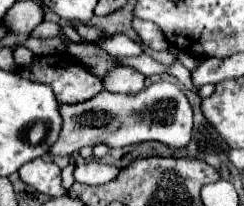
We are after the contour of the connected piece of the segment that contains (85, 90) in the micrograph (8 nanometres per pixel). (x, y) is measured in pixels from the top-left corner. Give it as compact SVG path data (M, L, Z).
M34 62L22 68L22 72L26 78L34 82L38 80L42 84L50 84L54 90L54 96L62 104L84 102L86 98L92 98L102 90L102 80L86 72L84 66L82 66L82 72L70 72L68 68L52 68L44 62Z

